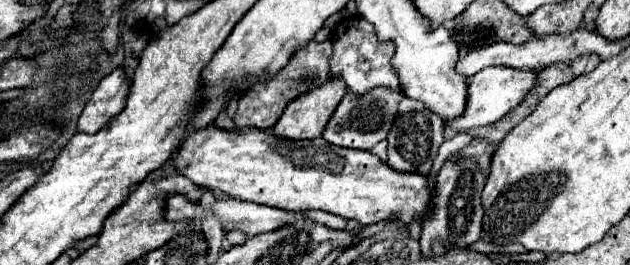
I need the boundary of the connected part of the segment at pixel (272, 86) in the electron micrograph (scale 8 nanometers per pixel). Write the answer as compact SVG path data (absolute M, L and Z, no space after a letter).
M331 40L325 42L309 42L305 48L297 50L291 58L291 62L277 74L277 78L257 82L251 86L241 98L239 98L239 108L233 118L237 128L259 128L259 130L269 130L277 124L277 118L281 118L285 106L293 100L299 98L307 92L311 92L317 86L323 86L325 82L331 80L329 74L329 58L333 54L333 44Z

